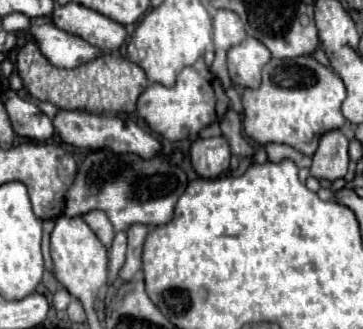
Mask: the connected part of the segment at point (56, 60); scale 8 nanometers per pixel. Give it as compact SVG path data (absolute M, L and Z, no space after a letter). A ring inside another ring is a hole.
M49 17L31 19L29 31L37 39L41 53L55 67L73 69L73 67L79 67L101 55L101 51L97 47L89 45L85 39L57 29Z

